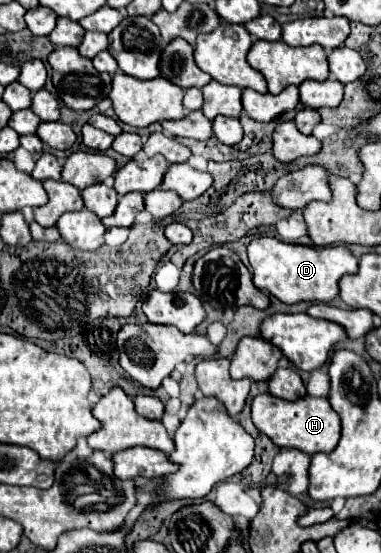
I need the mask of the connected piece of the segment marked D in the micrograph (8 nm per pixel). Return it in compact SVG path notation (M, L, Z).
M260 236L248 244L248 258L254 274L254 286L260 290L268 290L284 304L296 304L302 300L308 302L330 302L338 294L338 280L344 274L354 274L358 270L358 260L348 252L344 246L300 246L300 244L286 244L282 240Z

